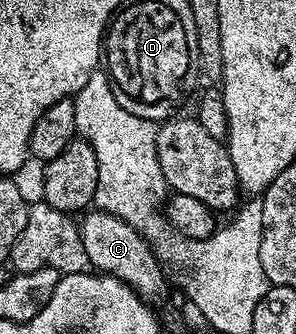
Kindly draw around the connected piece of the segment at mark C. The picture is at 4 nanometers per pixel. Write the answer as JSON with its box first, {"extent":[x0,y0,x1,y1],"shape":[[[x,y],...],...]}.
{"extent":[79,209,165,301],"shape":[[[92,209],[83,214],[79,229],[91,268],[124,282],[145,301],[153,301],[163,295],[165,270],[147,241],[130,224],[111,213]]]}

